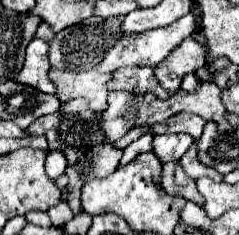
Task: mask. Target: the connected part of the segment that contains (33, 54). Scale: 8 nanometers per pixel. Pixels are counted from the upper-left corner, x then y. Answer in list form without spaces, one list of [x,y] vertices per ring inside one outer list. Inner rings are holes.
[[[34,37],[26,49],[26,61],[16,81],[22,85],[30,85],[42,93],[56,93],[54,83],[48,79],[48,71],[48,43]]]

